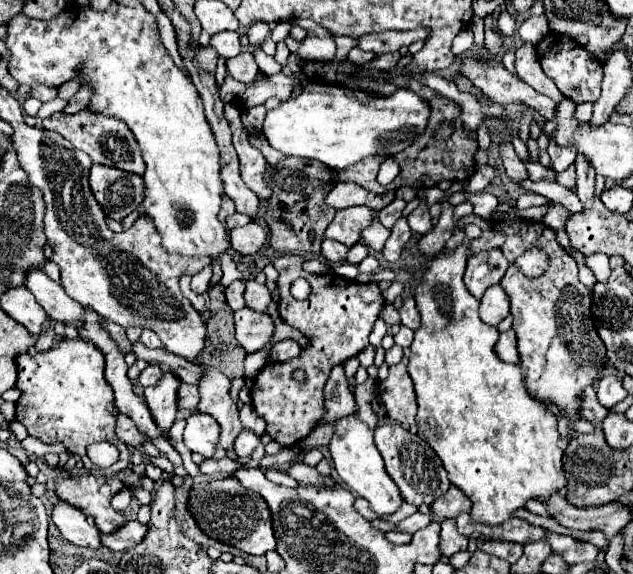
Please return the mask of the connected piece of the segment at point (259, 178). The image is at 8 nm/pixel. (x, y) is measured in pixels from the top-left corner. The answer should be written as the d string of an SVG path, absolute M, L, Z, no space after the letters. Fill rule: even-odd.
M226 103L224 115L226 115L226 119L230 123L230 129L232 129L232 145L236 149L238 159L240 159L242 181L264 201L272 193L268 183L264 181L266 159L264 159L264 155L258 149L254 149L248 143L248 133L244 131L244 127L240 123L240 113L242 113L240 107L236 107L234 103Z

